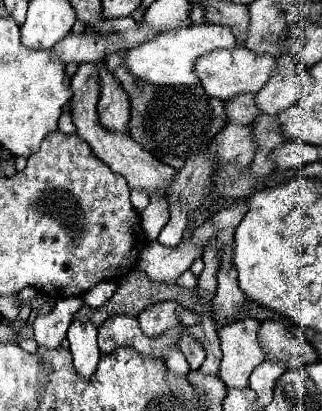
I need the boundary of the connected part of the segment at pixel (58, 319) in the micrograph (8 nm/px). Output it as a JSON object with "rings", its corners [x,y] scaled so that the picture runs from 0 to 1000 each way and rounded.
{"rings":[[[255,723],[186,727],[161,762],[118,766],[106,776],[106,825],[124,844],[174,849],[205,825],[205,800],[224,781],[224,766],[261,742]]]}

